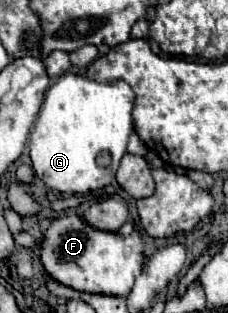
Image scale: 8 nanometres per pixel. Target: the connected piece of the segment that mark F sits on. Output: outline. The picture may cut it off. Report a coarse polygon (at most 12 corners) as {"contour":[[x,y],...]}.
{"contour":[[77,212],[41,246],[45,272],[89,294],[127,296],[141,234],[119,238]]}

